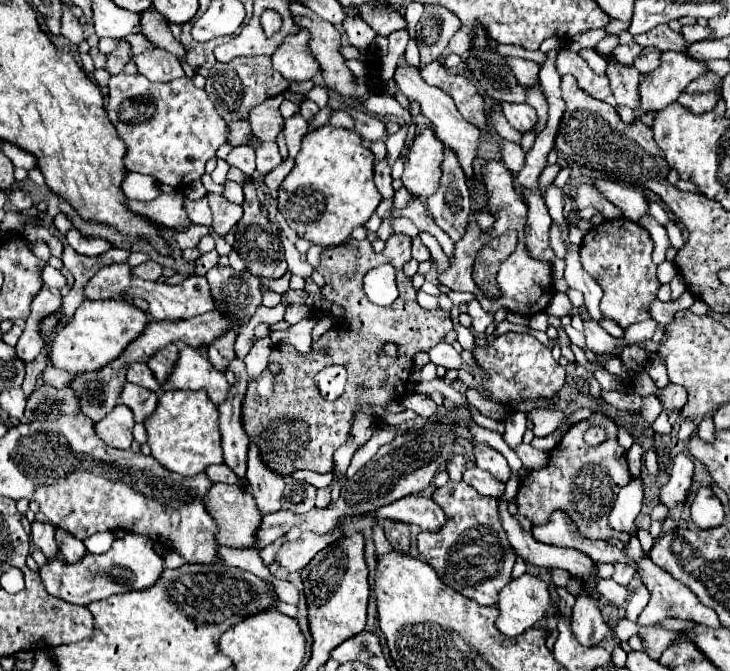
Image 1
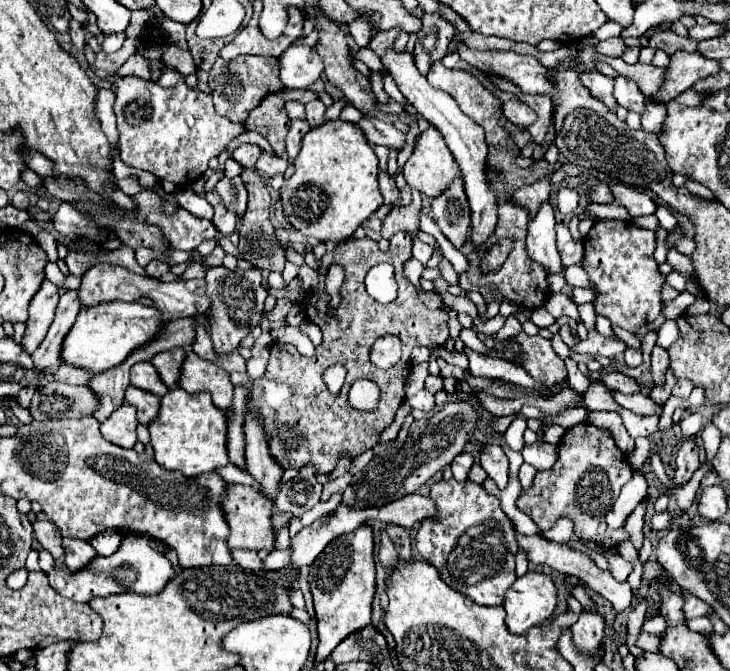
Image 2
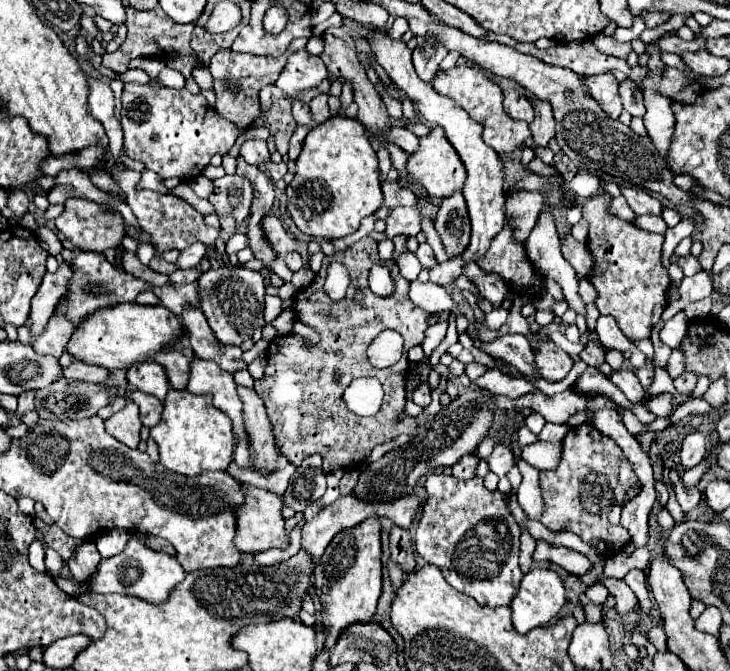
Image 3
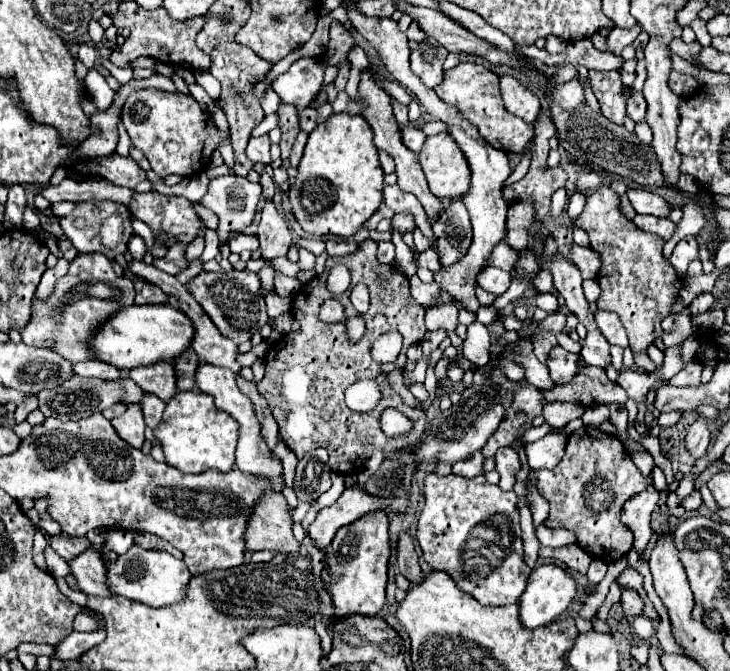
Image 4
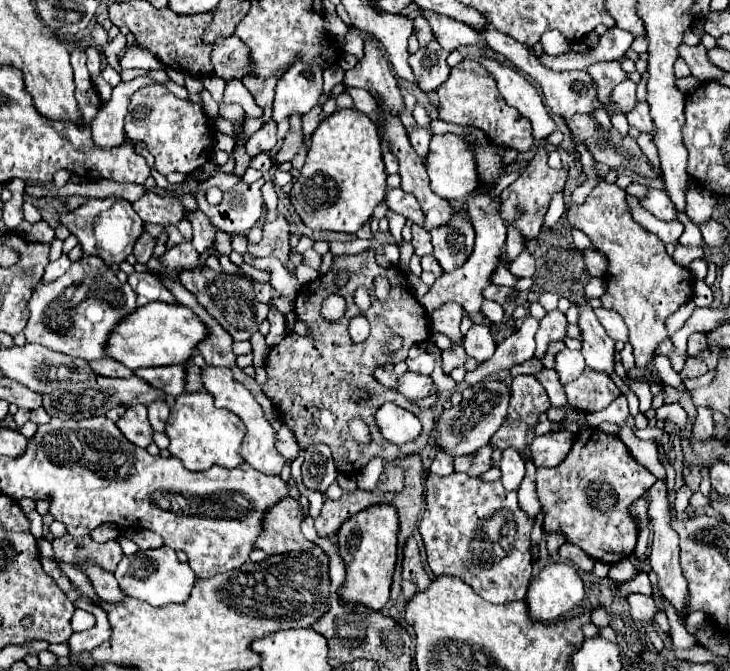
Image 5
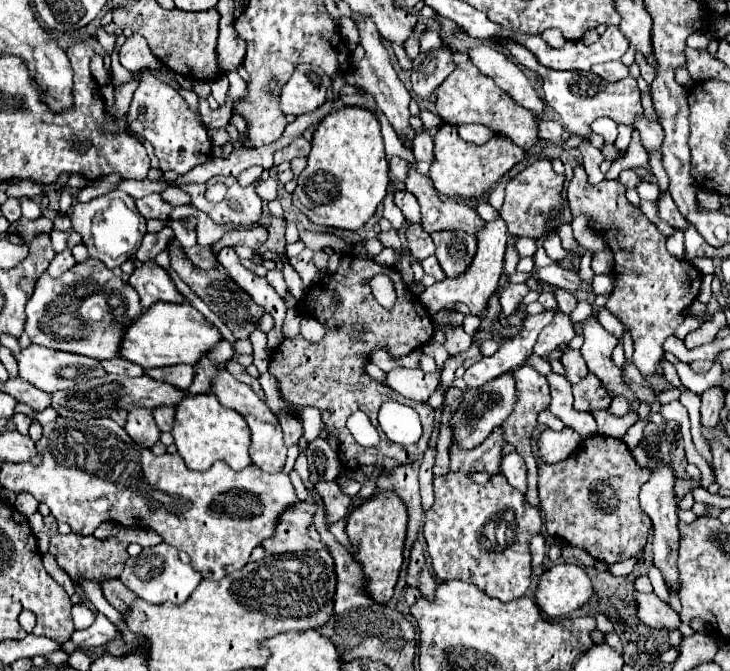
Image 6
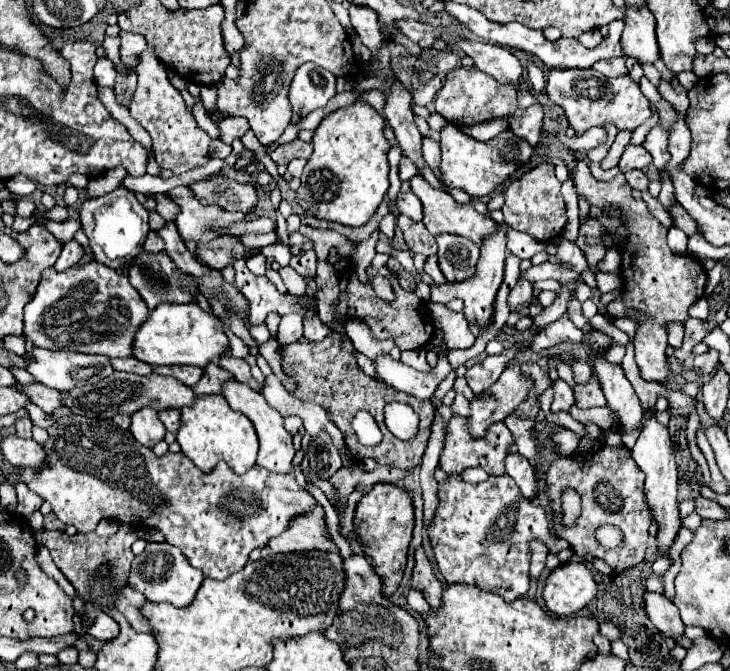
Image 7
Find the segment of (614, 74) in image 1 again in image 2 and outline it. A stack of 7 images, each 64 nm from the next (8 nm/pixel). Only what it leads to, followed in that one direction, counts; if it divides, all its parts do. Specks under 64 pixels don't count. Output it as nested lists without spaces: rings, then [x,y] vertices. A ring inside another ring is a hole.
[[[616,76],[614,78],[614,98],[616,102],[626,108],[626,110],[636,110],[638,114],[642,114],[644,110],[644,94],[638,88],[638,84],[626,76]]]

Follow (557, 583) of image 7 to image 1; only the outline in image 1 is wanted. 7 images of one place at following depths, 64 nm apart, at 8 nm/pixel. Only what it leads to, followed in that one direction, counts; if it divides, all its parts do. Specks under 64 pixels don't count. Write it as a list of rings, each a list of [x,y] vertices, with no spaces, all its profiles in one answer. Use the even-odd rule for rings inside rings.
[[[522,574],[518,580],[508,582],[498,596],[498,630],[508,638],[520,636],[524,630],[532,628],[550,604],[548,584],[538,576]]]

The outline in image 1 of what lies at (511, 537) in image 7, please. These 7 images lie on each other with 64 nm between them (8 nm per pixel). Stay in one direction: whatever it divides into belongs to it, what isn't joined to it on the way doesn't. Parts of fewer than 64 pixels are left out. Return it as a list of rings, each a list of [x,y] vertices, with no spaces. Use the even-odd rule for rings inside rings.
[[[448,482],[438,488],[432,500],[444,510],[448,522],[440,532],[420,532],[418,552],[428,562],[440,580],[466,598],[476,600],[480,606],[496,606],[498,592],[510,582],[516,554],[506,540],[506,532],[498,518],[498,498],[480,496],[466,482]]]

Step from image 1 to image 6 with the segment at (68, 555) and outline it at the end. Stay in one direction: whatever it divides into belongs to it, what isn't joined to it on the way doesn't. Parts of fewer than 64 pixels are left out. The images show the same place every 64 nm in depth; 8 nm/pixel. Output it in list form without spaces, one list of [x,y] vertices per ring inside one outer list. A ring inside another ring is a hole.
[[[110,578],[110,582],[104,582],[102,584],[102,592],[104,592],[104,598],[120,612],[126,612],[132,604],[132,600],[136,598],[134,592],[130,592],[118,578]]]

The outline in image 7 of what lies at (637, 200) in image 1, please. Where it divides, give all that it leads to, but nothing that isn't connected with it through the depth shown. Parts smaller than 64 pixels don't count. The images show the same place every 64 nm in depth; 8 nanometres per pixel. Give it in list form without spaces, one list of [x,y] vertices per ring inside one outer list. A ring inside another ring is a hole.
[[[674,204],[674,206],[668,210],[668,214],[670,214],[674,226],[680,228],[680,230],[684,230],[688,236],[692,236],[694,232],[698,232],[696,222],[686,214],[686,210],[684,210],[680,204]]]

